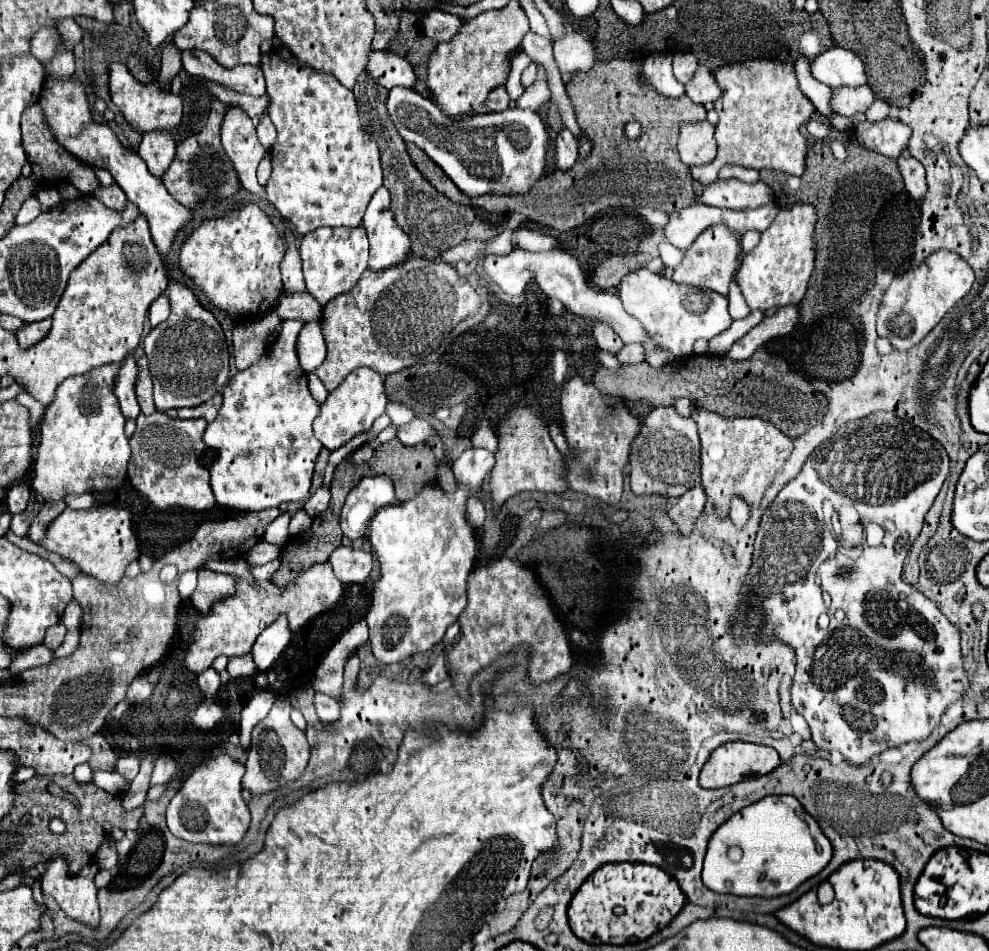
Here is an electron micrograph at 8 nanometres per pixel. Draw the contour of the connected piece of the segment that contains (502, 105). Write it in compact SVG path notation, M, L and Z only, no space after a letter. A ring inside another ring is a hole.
M500 86L500 88L492 90L492 96L488 96L488 110L492 110L492 112L502 112L502 110L506 110L508 106L510 106L510 96L508 96L506 88Z

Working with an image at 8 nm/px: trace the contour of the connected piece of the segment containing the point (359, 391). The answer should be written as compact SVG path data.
M368 368L352 370L344 382L328 394L322 402L322 410L314 420L314 436L328 448L330 452L346 446L352 438L370 432L374 420L386 412L386 394L384 394L384 378Z

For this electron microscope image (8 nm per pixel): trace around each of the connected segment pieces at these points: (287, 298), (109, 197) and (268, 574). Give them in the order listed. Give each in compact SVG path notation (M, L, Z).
M284 292L276 306L276 314L280 314L282 320L290 318L290 320L302 320L302 322L318 320L320 310L322 306L310 294L292 294L292 292Z
M118 184L100 186L92 192L92 196L98 198L104 206L110 206L110 208L116 208L116 210L122 210L124 202L126 202L126 194L122 192L122 188Z
M276 558L276 560L272 560L272 562L268 562L268 564L264 564L264 566L258 566L258 568L250 568L250 572L256 576L256 580L268 580L268 582L272 582L272 578L274 578L274 574L278 572L278 568L280 568L280 558Z

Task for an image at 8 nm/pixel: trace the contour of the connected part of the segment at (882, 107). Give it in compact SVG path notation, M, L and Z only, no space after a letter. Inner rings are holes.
M878 98L878 100L872 104L872 110L866 112L866 118L868 118L868 122L880 122L880 120L888 118L888 114L890 114L890 106L888 106L884 100Z

